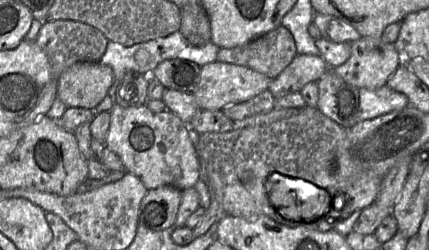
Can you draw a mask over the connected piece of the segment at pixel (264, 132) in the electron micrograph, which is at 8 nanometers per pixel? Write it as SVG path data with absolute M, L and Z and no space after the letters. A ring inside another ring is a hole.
M318 107L274 108L235 122L231 131L200 134L199 155L205 163L215 196L227 215L240 218L267 216L283 225L326 232L354 211L373 205L384 179L371 172L357 170L353 164L339 167L338 148L347 137L348 129L324 115ZM243 172L252 173L252 183L241 181ZM275 172L306 180L329 191L332 194L331 207L322 217L310 222L283 218L270 204L265 189L268 177Z

